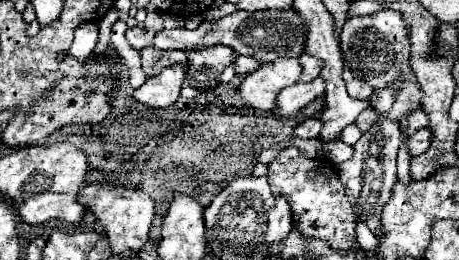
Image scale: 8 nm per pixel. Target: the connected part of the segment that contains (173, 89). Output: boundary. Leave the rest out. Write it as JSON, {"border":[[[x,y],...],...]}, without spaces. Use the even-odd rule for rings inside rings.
{"border":[[[172,65],[164,69],[160,75],[146,79],[146,83],[140,89],[136,89],[132,97],[154,109],[170,107],[180,96],[182,81],[184,81],[182,65]]]}

